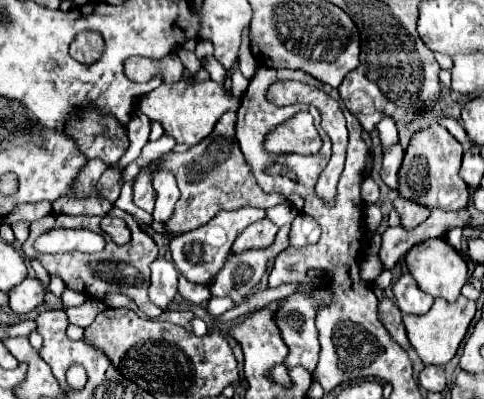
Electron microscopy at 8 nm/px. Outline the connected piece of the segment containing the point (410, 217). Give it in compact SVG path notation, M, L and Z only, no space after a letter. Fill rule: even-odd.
M397 196L393 204L395 204L395 210L401 214L401 226L405 226L407 230L415 228L423 220L427 220L427 216L431 212L429 208L421 208L421 204L413 204L411 200L405 200L403 196Z

